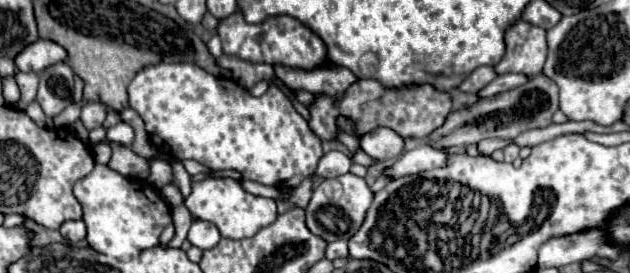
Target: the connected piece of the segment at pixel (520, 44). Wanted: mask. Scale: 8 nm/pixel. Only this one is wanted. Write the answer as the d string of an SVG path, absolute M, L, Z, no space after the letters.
M517 20L505 32L505 46L507 48L503 60L493 68L497 74L517 72L525 76L535 76L543 70L547 58L547 42L543 28L533 26L525 20Z

